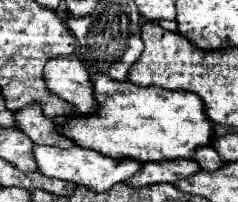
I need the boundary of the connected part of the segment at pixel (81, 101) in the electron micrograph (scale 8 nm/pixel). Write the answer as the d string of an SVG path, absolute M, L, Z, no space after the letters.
M65 56L65 58L55 58L47 62L47 72L45 72L47 88L67 100L69 104L75 104L79 112L83 114L93 114L101 106L95 100L95 90L91 76L87 68L79 62L77 56Z

